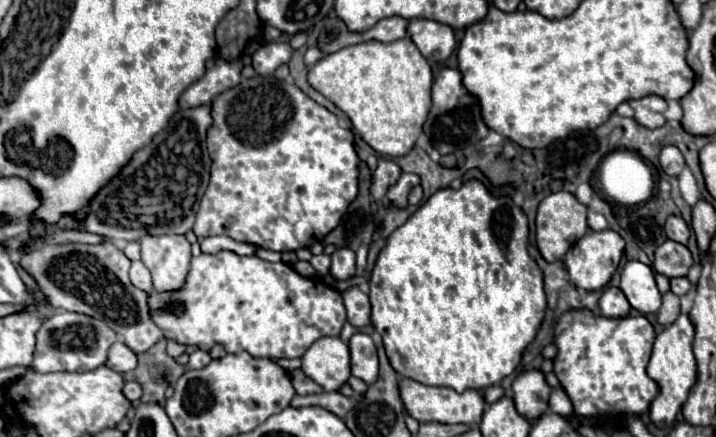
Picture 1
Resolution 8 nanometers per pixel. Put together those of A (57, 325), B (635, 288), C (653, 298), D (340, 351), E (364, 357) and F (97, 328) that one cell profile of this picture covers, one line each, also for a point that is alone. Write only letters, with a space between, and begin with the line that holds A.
A F
B C
D
E

